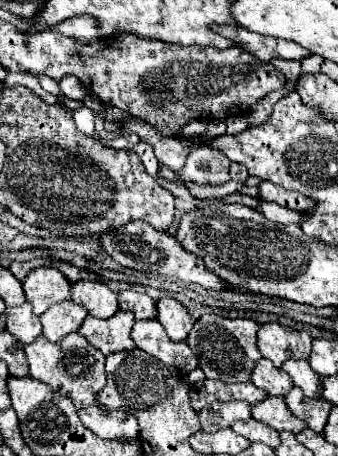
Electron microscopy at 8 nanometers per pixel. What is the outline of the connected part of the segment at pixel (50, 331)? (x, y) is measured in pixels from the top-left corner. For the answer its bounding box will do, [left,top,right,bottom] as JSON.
[41,301,87,343]

